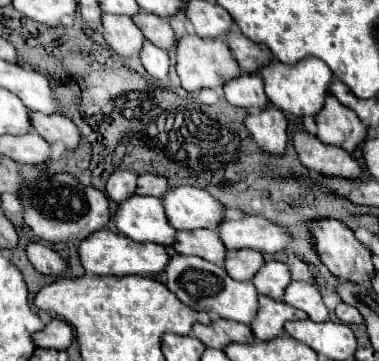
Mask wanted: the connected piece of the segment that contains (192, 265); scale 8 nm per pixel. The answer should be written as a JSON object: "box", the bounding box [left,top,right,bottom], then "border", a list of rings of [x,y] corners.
{"box":[168,255,258,325],"border":[[[172,255],[168,267],[168,289],[190,309],[194,311],[206,311],[208,315],[216,315],[220,319],[246,323],[250,325],[254,321],[254,315],[258,311],[258,291],[252,283],[234,281],[224,267],[218,267],[202,257],[184,257],[184,255]]]}

